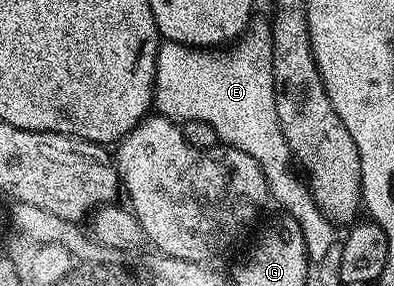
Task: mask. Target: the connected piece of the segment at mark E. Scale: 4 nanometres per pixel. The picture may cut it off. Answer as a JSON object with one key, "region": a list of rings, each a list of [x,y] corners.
{"region":[[[251,18],[250,23],[241,36],[233,43],[221,49],[203,49],[189,47],[171,39],[162,39],[156,53],[156,77],[154,78],[154,107],[157,114],[165,119],[172,119],[179,124],[207,123],[221,142],[228,147],[235,147],[248,157],[252,157],[260,165],[264,177],[270,186],[270,199],[283,207],[285,214],[293,222],[300,225],[306,242],[306,252],[311,264],[318,265],[321,259],[326,259],[336,251],[337,235],[335,224],[326,219],[314,201],[314,195],[309,186],[294,173],[292,156],[288,149],[288,141],[284,141],[284,133],[280,133],[280,117],[276,117],[276,93],[272,81],[272,29],[271,20]]]}

